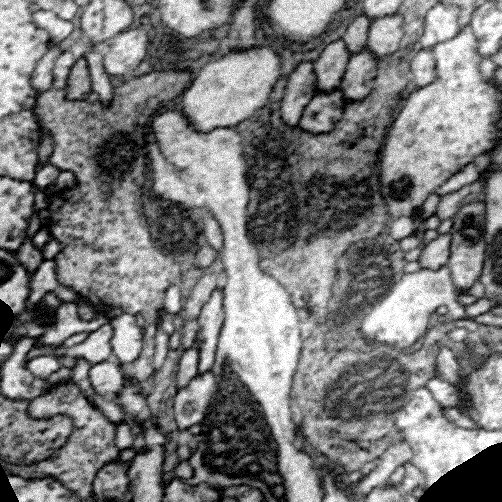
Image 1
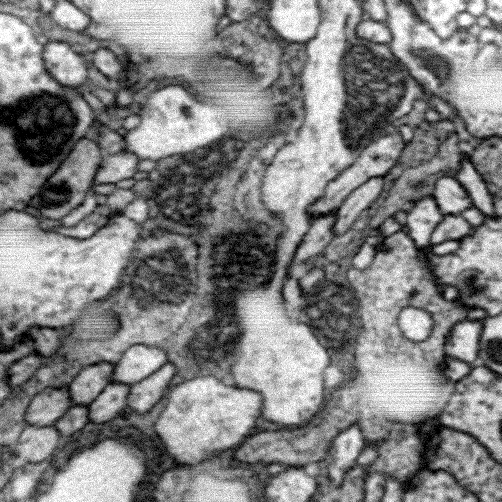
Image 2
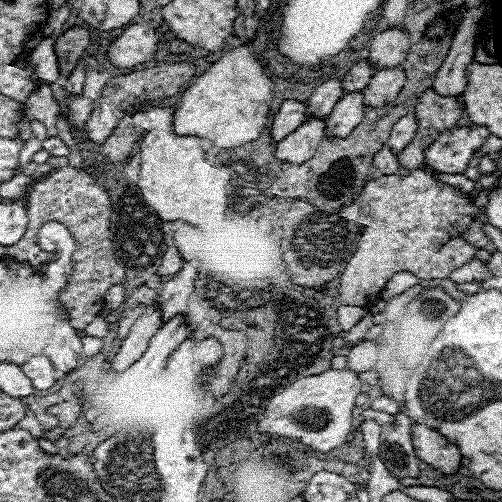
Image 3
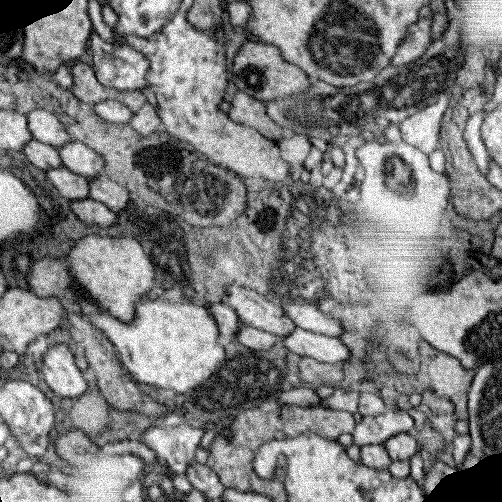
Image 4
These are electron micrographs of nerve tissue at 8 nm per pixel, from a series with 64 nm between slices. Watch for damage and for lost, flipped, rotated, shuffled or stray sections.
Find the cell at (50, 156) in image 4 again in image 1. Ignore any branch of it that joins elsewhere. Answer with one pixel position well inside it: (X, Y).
(354, 39)

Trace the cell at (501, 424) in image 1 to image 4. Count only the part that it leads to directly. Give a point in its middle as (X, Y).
(471, 75)

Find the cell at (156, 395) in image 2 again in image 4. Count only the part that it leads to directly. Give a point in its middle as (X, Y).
(97, 214)

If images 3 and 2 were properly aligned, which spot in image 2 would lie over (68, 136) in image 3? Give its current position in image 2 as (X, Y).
(389, 425)

